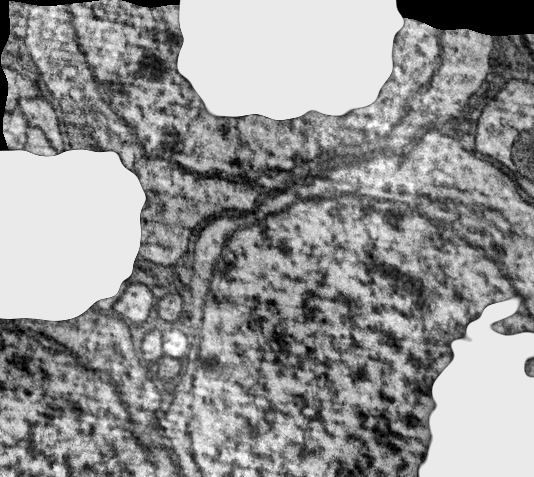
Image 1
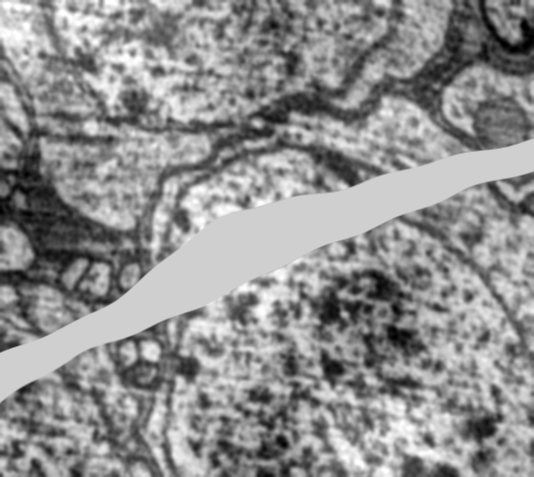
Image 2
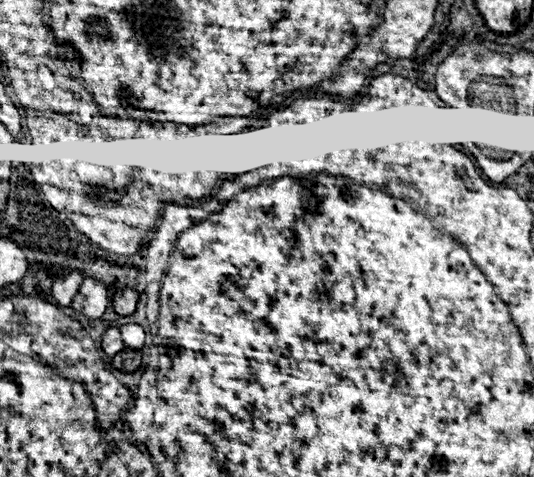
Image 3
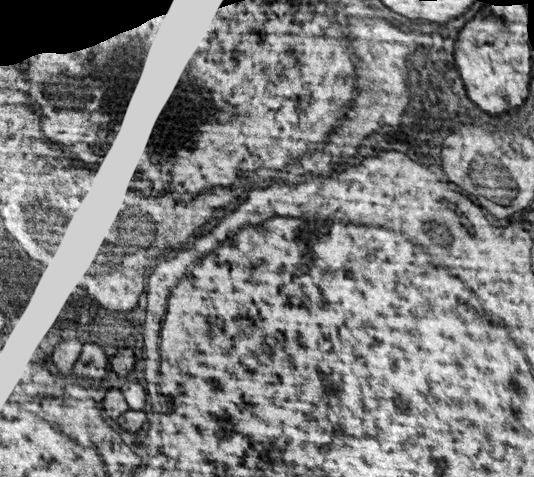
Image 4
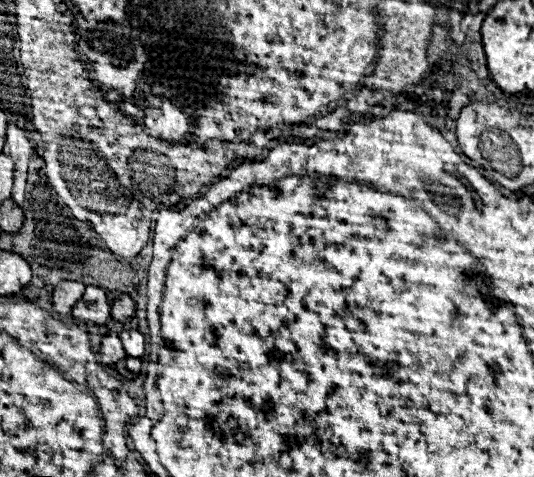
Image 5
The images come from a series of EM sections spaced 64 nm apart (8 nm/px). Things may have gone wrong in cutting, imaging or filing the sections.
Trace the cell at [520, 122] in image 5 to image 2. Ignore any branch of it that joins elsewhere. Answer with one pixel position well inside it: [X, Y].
[481, 82]

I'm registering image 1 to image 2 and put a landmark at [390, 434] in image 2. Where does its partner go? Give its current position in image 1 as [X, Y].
[415, 443]

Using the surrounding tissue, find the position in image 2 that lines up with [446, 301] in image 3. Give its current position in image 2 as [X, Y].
[461, 325]

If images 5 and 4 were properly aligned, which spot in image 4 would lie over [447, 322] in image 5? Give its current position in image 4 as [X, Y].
[447, 353]

